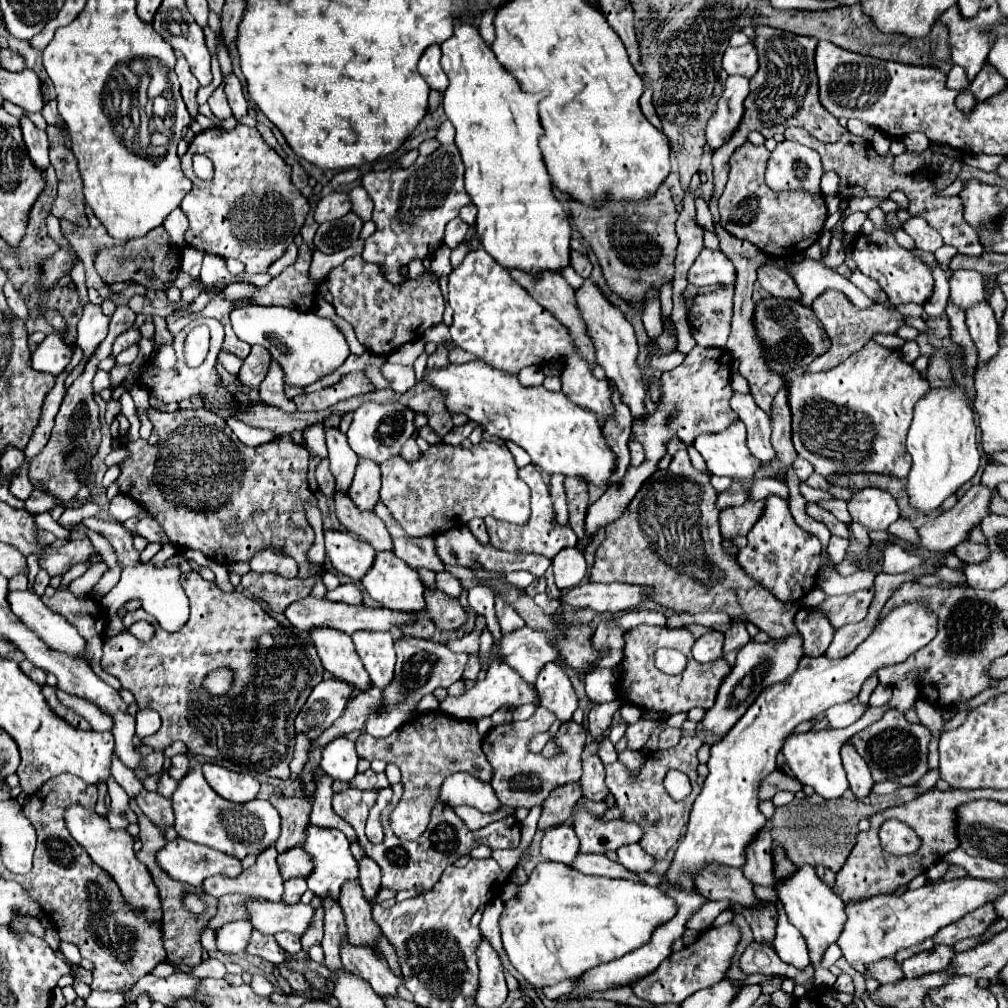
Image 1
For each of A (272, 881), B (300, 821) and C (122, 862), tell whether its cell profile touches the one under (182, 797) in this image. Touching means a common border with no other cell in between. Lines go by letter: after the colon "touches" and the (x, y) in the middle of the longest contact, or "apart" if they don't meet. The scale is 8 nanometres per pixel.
A: touches (265, 847)
B: touches (279, 819)
C: apart

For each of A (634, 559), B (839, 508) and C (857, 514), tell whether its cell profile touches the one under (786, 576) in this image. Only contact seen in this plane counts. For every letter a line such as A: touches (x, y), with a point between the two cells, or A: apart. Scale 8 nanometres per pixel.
A: touches (760, 584)
B: apart
C: apart

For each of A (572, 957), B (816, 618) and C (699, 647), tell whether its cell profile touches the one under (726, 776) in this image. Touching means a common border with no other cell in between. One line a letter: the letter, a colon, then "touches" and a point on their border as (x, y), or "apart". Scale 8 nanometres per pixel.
A: touches (648, 940)
B: touches (814, 657)
C: apart

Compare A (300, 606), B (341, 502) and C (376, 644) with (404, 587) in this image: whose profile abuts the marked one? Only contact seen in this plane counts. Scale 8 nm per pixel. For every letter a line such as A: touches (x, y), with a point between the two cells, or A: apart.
A: touches (397, 611)
B: touches (385, 551)
C: apart

